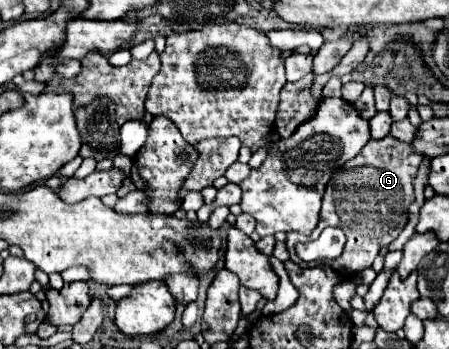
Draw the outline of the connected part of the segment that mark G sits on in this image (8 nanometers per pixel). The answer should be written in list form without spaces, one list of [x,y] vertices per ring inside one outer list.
[[[390,135],[380,141],[370,139],[366,147],[354,159],[346,161],[342,169],[336,171],[330,179],[322,199],[320,223],[310,236],[294,231],[286,233],[286,247],[290,259],[298,265],[300,257],[295,252],[296,244],[306,242],[306,238],[318,238],[324,227],[334,225],[344,229],[348,243],[338,259],[324,263],[334,267],[334,271],[338,271],[338,275],[342,277],[354,277],[366,267],[372,267],[372,261],[380,253],[380,249],[388,247],[408,221],[408,207],[414,201],[412,181],[418,173],[420,161],[422,155],[418,155],[418,151],[410,151],[410,143],[398,141]]]

